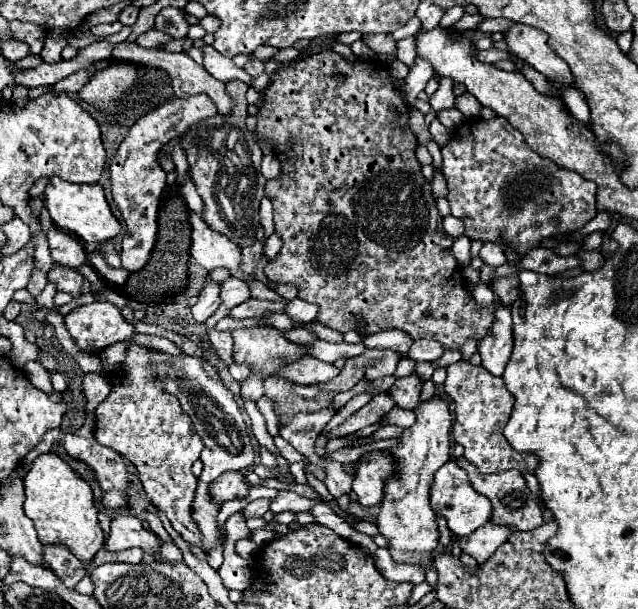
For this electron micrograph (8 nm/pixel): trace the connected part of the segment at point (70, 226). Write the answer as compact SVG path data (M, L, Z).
M51 178L45 188L45 200L47 200L49 214L53 218L53 224L63 232L69 232L81 238L87 246L113 240L123 230L121 222L113 216L107 204L105 190L99 184L71 184L61 178Z

